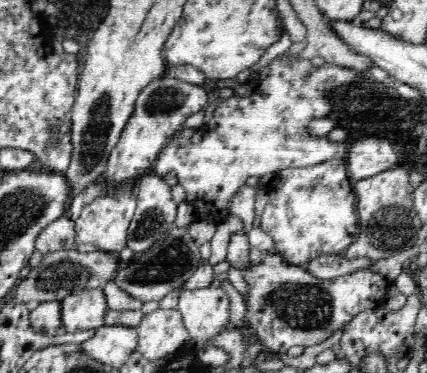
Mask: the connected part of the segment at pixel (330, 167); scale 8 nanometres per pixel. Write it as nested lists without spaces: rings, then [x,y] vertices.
[[[342,157],[310,167],[280,170],[266,185],[268,202],[259,227],[270,235],[278,253],[290,263],[305,265],[322,255],[341,254],[360,233],[353,184]]]

